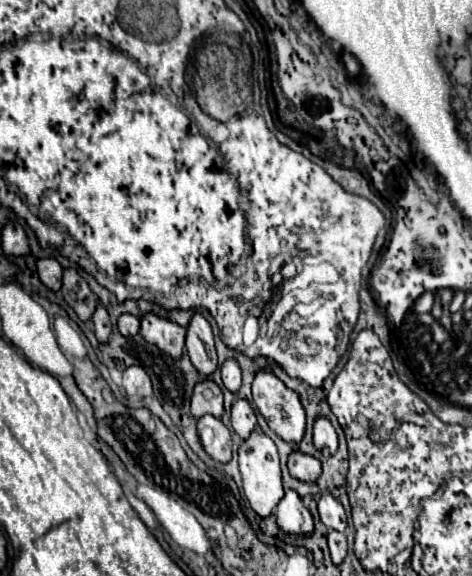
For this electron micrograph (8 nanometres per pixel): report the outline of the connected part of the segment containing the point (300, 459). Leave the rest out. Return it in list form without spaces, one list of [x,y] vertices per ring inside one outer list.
[[[292,450],[288,456],[288,468],[290,474],[304,482],[314,482],[320,476],[320,460],[316,460],[310,454],[304,454],[300,450]]]

